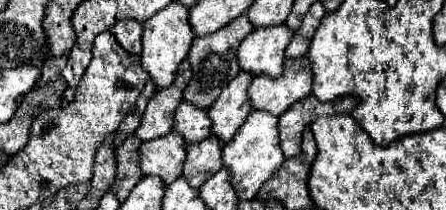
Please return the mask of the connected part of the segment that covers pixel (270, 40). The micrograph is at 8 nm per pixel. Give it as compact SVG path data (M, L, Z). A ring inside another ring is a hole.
M287 24L281 26L267 26L255 28L239 46L237 58L239 66L245 72L255 76L267 74L271 78L281 76L283 62L285 62L285 48L293 38L293 30Z

